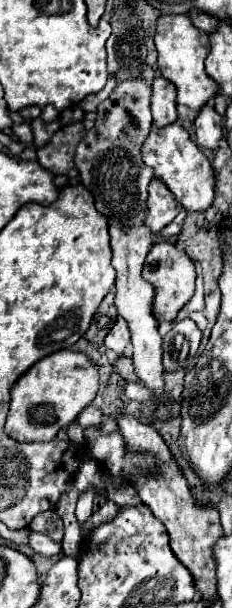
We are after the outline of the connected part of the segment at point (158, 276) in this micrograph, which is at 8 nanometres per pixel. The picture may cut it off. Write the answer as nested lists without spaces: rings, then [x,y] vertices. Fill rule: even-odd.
[[[160,241],[152,245],[146,263],[144,263],[144,279],[154,285],[154,307],[152,313],[158,321],[174,321],[178,311],[190,301],[194,295],[194,281],[196,281],[196,271],[190,261],[190,257],[176,247],[172,241]]]

